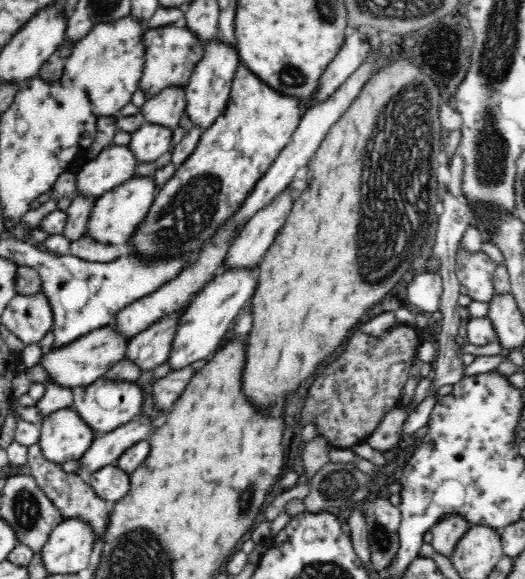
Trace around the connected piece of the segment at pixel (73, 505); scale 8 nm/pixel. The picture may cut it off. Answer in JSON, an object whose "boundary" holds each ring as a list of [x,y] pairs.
{"boundary":[[[38,442],[27,447],[25,466],[30,469],[30,474],[37,481],[39,488],[47,495],[47,498],[51,499],[64,520],[85,522],[95,533],[95,543],[104,543],[107,527],[111,524],[112,509],[109,502],[99,498],[99,495],[91,489],[91,485],[87,485],[79,475],[65,473],[61,470],[61,465],[47,461],[41,453]]]}

